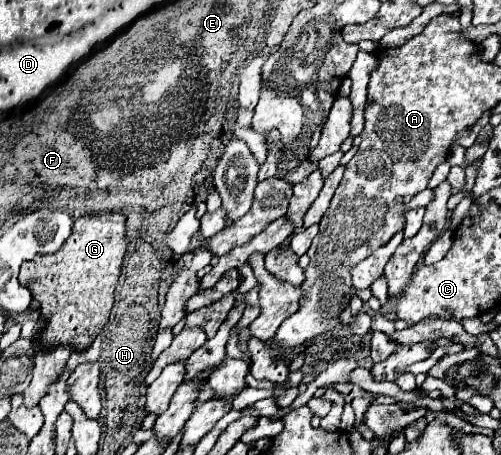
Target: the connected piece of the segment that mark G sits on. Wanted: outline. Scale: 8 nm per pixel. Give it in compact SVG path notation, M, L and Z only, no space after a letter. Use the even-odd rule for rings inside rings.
M104 213L78 217L72 225L72 235L56 253L36 255L32 261L24 261L18 279L40 301L42 317L46 319L40 335L44 345L68 343L74 351L84 351L106 325L126 255L126 231L120 231L118 223L124 223L120 219L126 219L126 215Z

